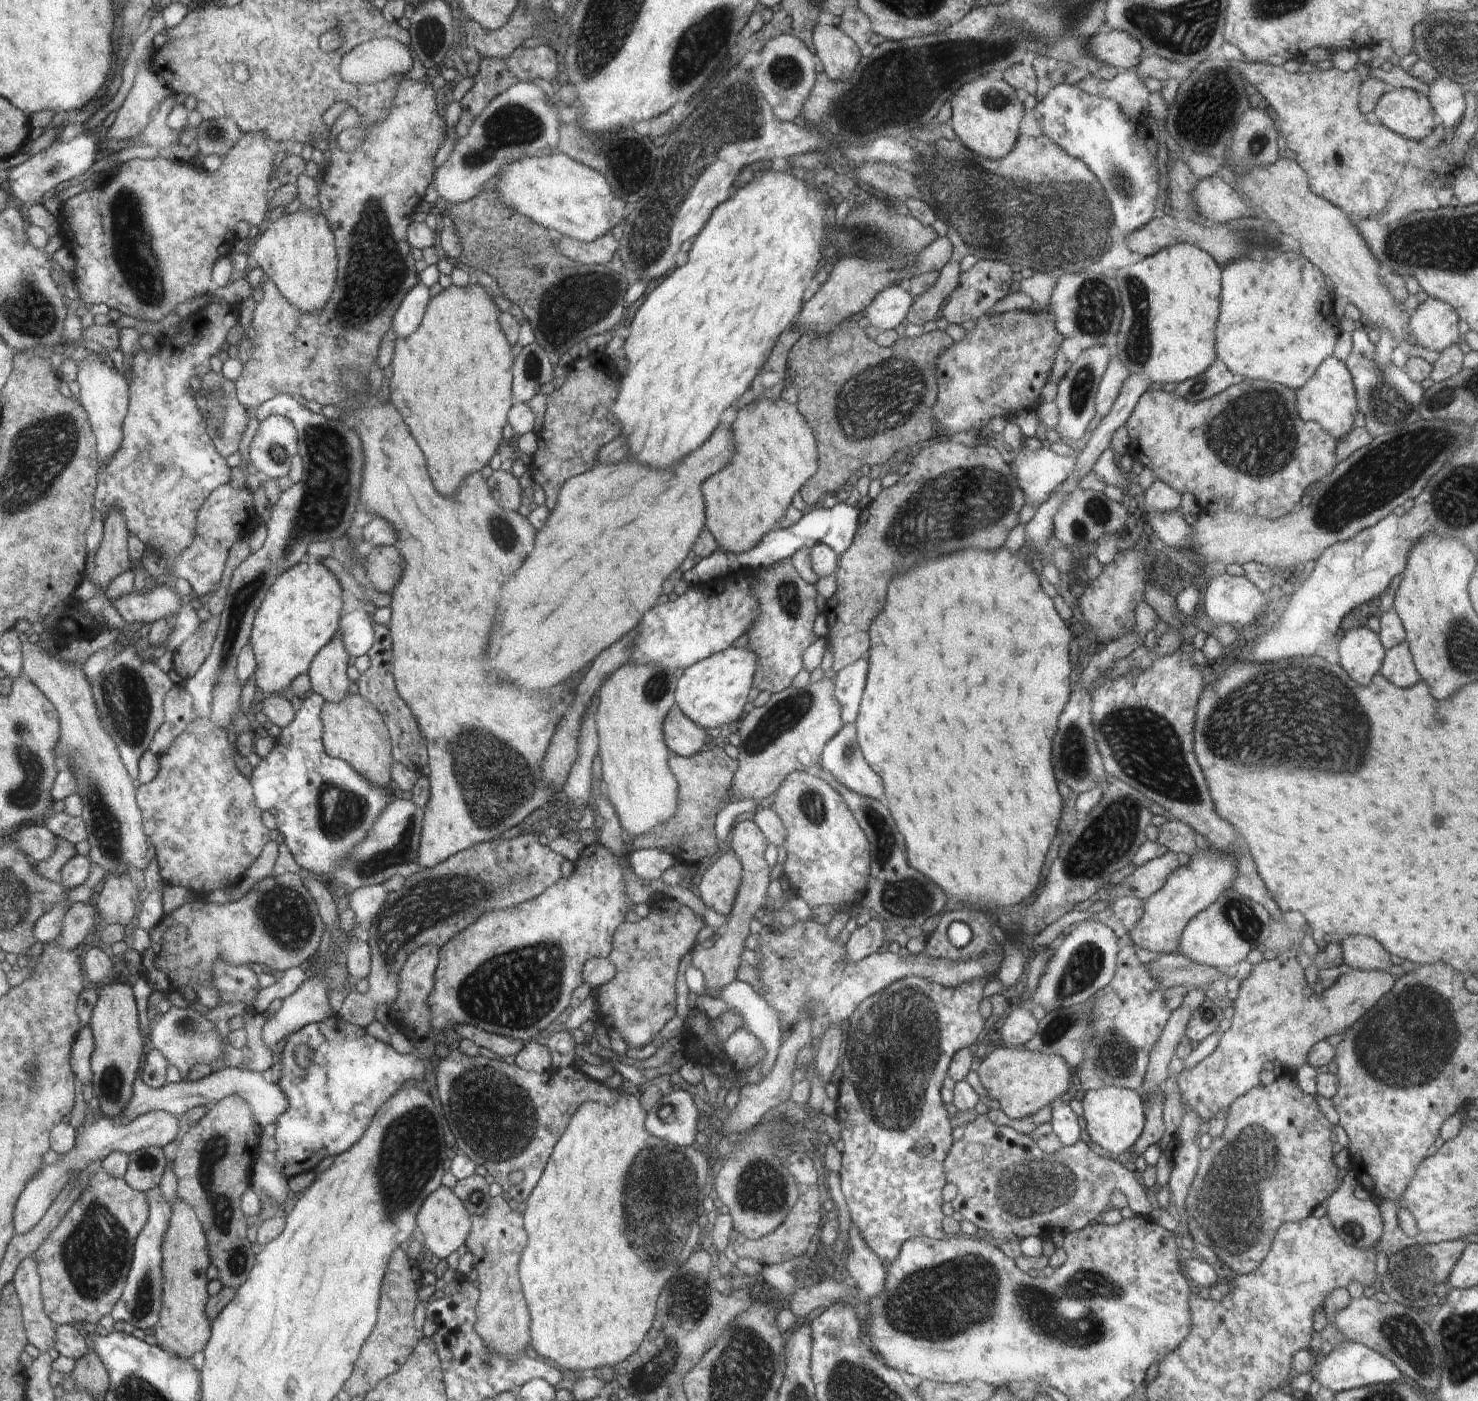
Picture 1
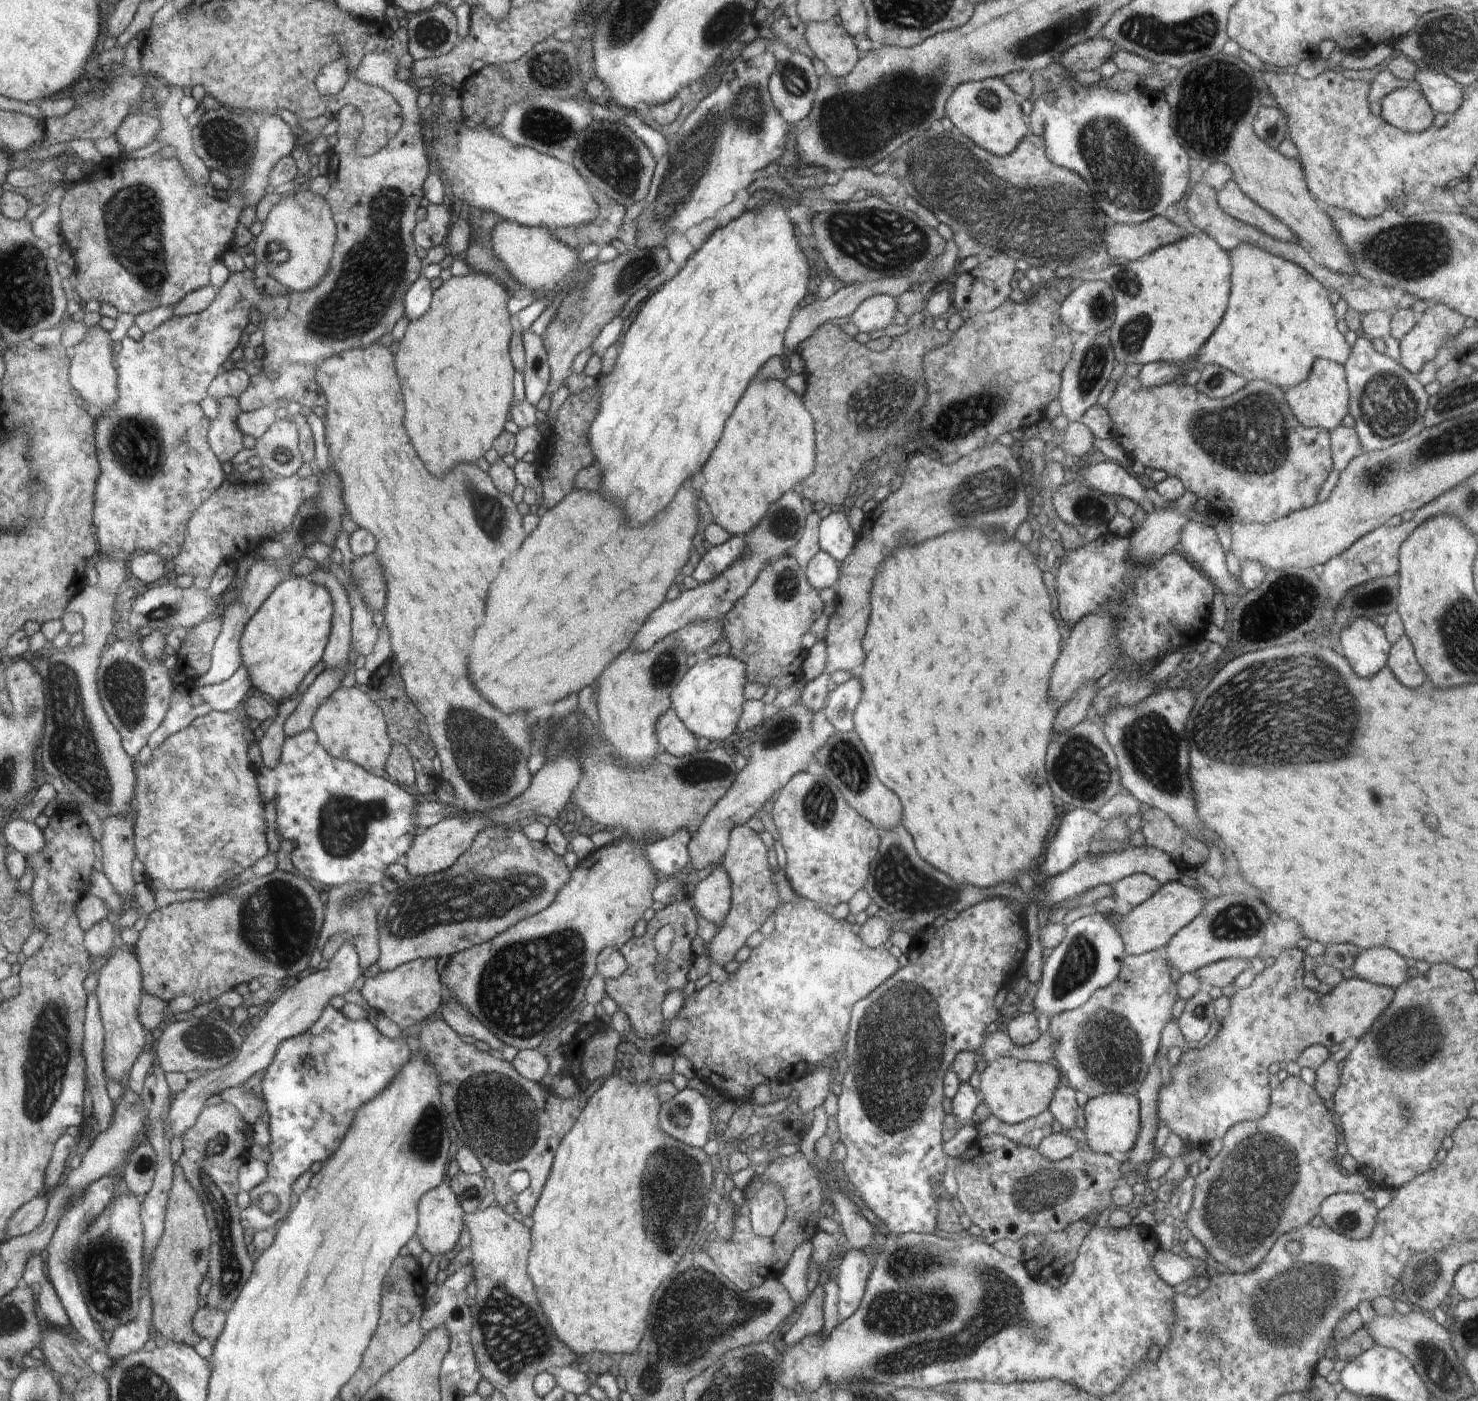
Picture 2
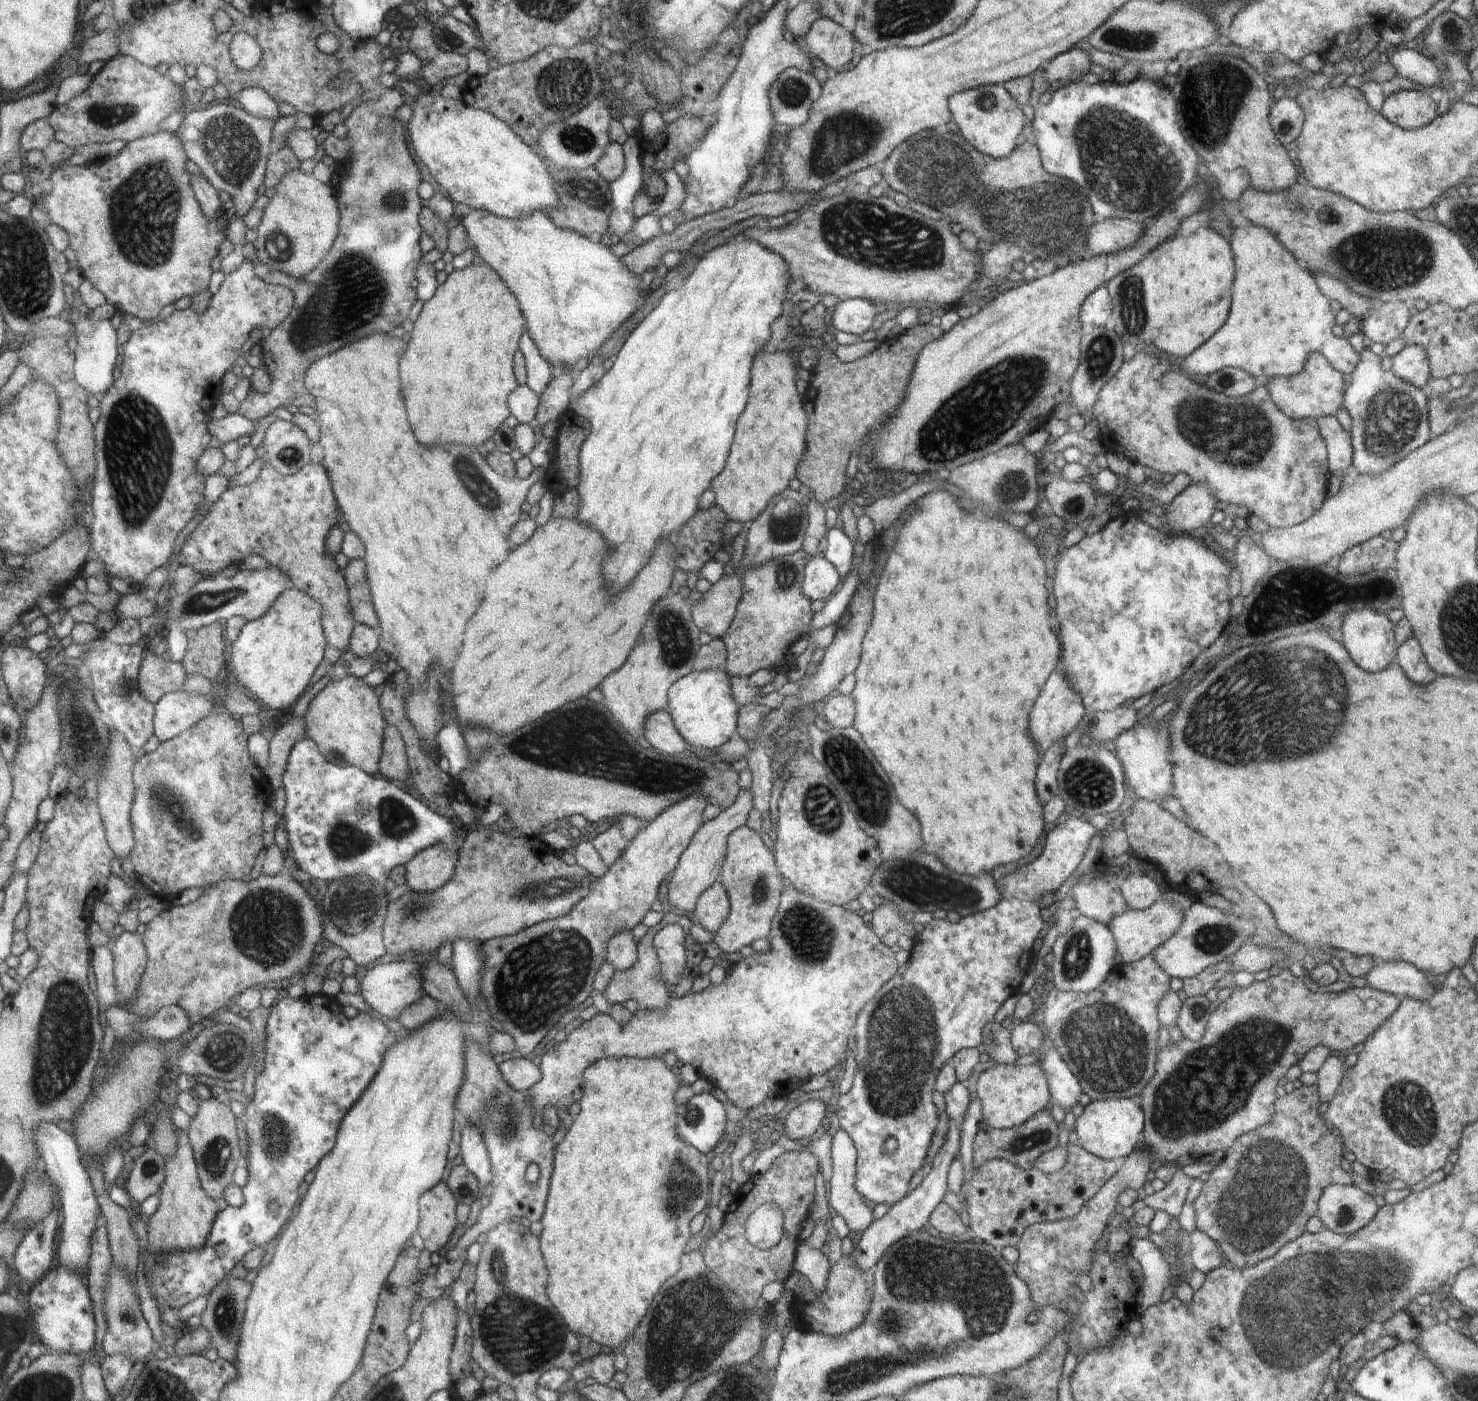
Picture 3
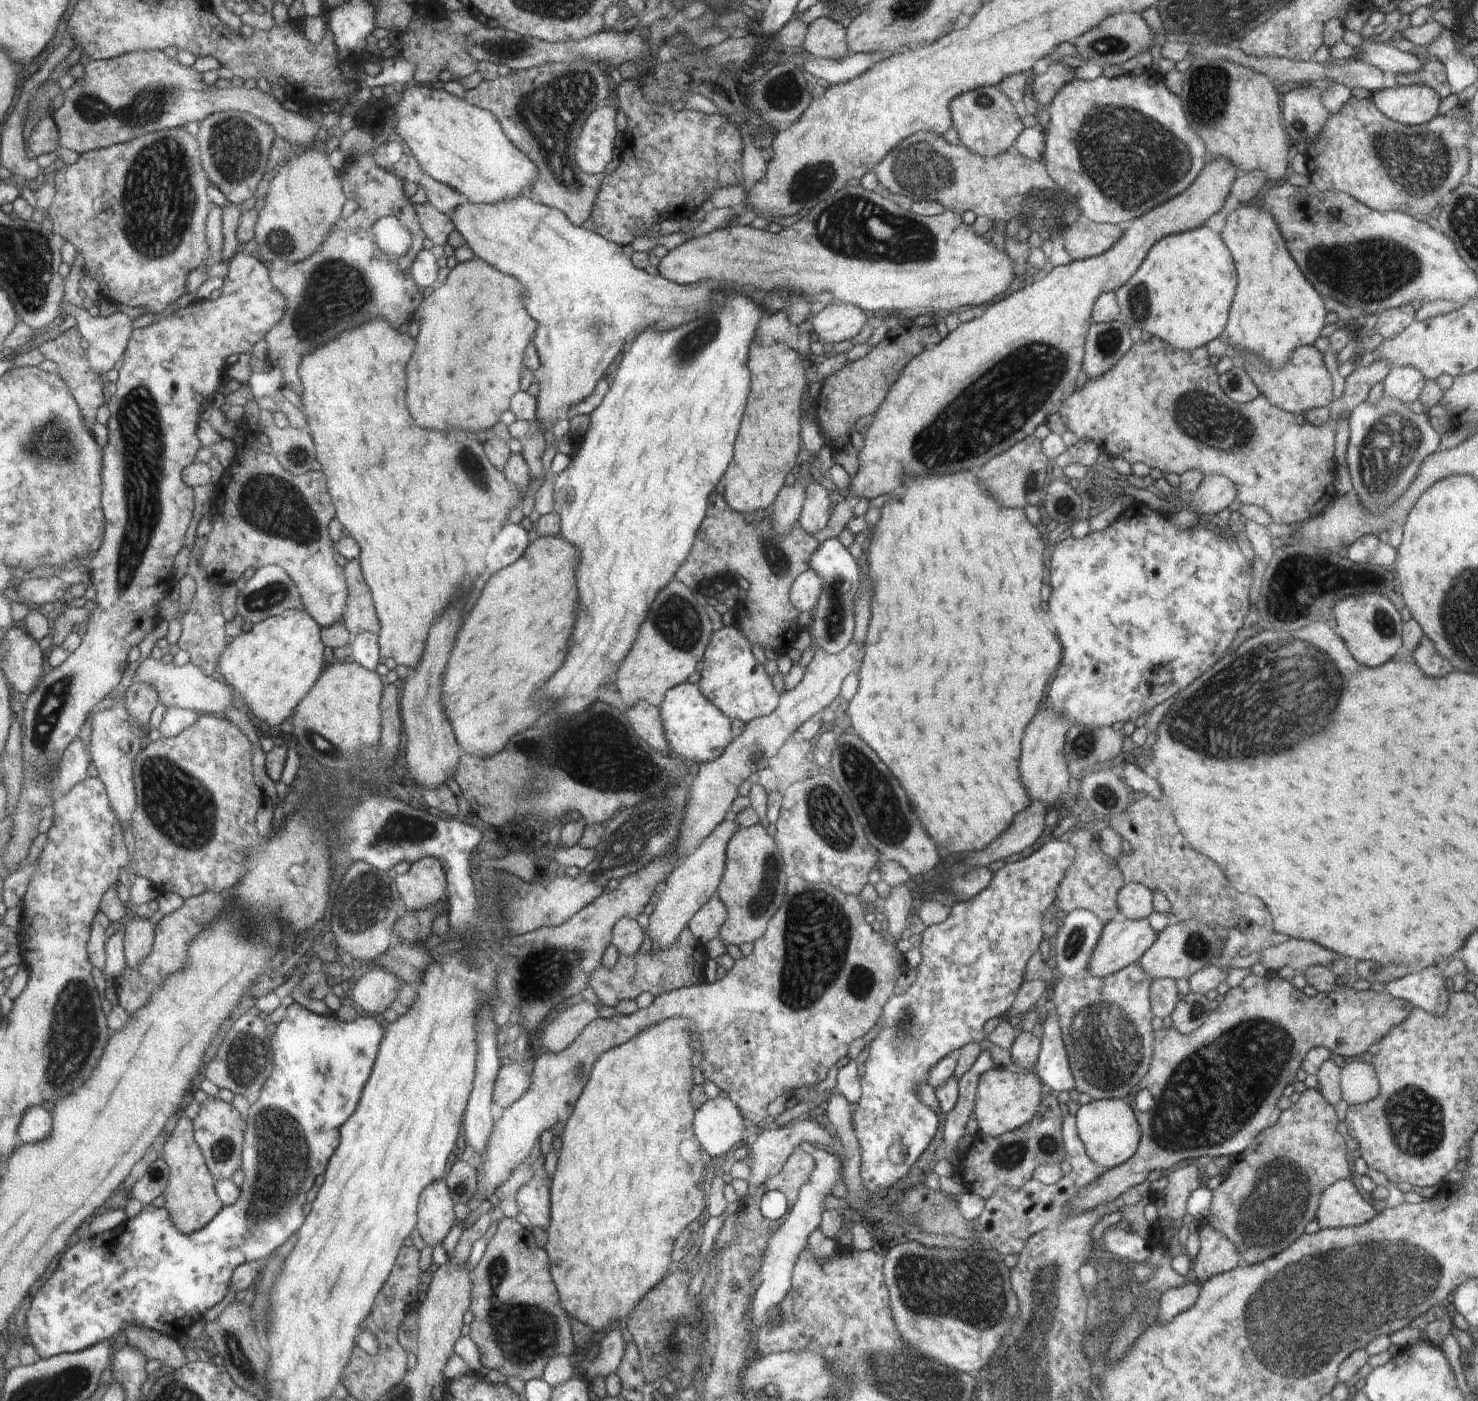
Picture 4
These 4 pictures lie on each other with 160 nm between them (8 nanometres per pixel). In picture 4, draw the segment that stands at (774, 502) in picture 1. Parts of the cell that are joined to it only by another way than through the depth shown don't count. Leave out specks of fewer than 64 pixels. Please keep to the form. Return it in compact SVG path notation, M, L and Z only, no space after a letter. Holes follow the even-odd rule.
M754 340L749 356L750 370L754 370L750 372L750 390L754 394L750 394L750 406L746 406L746 422L742 422L742 434L738 434L738 454L734 454L734 466L726 470L723 492L726 502L742 514L772 506L784 486L784 478L799 464L800 402L807 377L801 355L794 348L786 350L785 343Z

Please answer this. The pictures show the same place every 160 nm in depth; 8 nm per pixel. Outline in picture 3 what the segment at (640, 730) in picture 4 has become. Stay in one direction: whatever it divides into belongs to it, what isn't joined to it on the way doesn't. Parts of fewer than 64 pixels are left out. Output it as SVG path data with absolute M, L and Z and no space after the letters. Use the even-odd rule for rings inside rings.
M666 709L650 714L642 735L653 748L670 756L682 754L689 745L685 736L678 731L673 716Z

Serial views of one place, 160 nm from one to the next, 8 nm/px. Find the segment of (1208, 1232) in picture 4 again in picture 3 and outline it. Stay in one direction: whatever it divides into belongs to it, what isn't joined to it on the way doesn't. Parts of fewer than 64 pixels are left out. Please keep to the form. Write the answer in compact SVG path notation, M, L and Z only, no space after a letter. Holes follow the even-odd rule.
M1194 1230L1194 1232L1187 1235L1190 1243L1189 1253L1192 1259L1192 1269L1199 1270L1206 1275L1212 1270L1219 1268L1223 1259L1220 1246L1198 1230Z

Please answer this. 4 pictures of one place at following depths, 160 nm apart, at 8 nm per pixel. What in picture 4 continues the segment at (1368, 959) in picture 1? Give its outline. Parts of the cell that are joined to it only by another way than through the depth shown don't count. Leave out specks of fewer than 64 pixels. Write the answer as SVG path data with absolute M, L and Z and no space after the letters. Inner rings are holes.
M1436 964L1412 970L1402 978L1390 981L1385 990L1393 997L1407 1000L1431 1015L1443 1015L1449 1003L1450 992L1446 989L1442 969Z

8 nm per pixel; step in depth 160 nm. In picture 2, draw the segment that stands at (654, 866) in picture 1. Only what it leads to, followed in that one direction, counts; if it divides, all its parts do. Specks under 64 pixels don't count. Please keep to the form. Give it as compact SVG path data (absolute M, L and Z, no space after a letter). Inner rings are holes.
M678 829L669 837L647 844L650 862L663 878L672 878L673 874L687 867L691 839L691 832L688 829Z

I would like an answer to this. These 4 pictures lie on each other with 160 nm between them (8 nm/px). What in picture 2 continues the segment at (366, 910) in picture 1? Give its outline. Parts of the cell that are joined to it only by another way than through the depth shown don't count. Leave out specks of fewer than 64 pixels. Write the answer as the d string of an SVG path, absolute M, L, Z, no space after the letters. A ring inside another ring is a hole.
M345 940L344 944L334 953L326 969L311 970L305 976L299 976L292 986L286 988L278 1001L265 1011L262 1018L256 1022L254 1028L245 1032L245 1039L238 1051L237 1057L216 1070L200 1073L196 1078L187 1082L183 1091L173 1096L170 1118L173 1138L182 1136L189 1128L194 1126L206 1104L214 1095L222 1091L243 1085L248 1078L257 1072L265 1071L275 1057L275 1052L283 1040L302 1034L312 1028L319 1019L321 1012L334 997L342 997L352 990L352 986L359 985L364 972L359 965L356 950L351 941Z

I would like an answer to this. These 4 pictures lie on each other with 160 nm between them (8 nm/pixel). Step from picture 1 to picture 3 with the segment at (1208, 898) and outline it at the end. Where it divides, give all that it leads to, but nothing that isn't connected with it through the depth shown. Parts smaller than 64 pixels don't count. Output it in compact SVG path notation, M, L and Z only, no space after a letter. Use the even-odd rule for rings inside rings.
M1162 897L1146 910L1127 909L1117 915L1109 925L1110 932L1116 940L1116 950L1119 951L1119 954L1114 956L1114 965L1131 964L1153 954L1158 946L1178 932L1178 928L1182 926L1182 920L1184 920L1184 910Z

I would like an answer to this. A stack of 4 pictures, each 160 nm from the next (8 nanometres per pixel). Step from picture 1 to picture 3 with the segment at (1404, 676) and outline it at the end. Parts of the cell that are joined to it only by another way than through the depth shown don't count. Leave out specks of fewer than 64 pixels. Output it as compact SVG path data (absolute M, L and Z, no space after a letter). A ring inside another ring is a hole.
M1408 638L1406 642L1398 645L1396 656L1396 661L1402 667L1404 674L1412 682L1424 686L1424 684L1430 684L1436 678L1434 670L1428 668L1424 654L1422 654L1422 648L1420 648L1420 644L1418 644L1416 638Z

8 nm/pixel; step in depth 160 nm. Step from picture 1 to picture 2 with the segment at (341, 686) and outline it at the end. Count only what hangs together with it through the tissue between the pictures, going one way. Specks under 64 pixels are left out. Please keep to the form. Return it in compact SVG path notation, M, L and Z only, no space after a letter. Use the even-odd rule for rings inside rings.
M324 568L316 569L309 579L328 588L332 595L334 606L332 632L322 661L326 669L330 667L342 669L350 658L350 624L353 624L353 620L350 620L350 610L353 608L350 608L351 604L348 604L349 598L346 598L340 580L331 576Z

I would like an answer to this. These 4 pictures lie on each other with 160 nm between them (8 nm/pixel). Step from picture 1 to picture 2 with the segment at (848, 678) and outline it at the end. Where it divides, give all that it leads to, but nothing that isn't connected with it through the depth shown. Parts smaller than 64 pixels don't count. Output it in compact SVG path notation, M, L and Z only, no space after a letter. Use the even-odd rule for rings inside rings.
M855 672L853 678L837 686L837 688L827 694L827 699L824 704L825 713L830 722L842 730L842 732L850 732L854 730L854 724L852 724L852 714L860 702L860 690L861 682L858 680L857 672Z

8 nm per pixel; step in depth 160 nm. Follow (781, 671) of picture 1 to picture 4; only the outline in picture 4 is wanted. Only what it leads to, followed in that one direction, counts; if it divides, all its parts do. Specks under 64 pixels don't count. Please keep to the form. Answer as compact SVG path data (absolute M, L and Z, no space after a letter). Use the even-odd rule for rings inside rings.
M716 493L714 498L710 499L710 514L706 514L706 522L702 521L702 534L698 534L698 542L694 542L694 554L689 554L681 568L677 570L678 581L682 581L691 589L712 588L715 582L728 582L728 586L734 585L736 578L744 578L750 584L748 594L741 603L735 606L739 626L742 634L750 642L759 644L764 650L771 649L780 655L786 655L786 652L794 646L800 630L805 628L798 623L798 614L800 611L792 604L790 590L797 578L804 573L810 566L812 556L820 548L826 539L836 539L837 536L848 526L848 522L854 518L853 508L855 501L846 498L845 501L835 503L831 516L827 520L827 525L818 532L808 534L801 524L796 521L794 526L787 533L777 533L773 529L773 520L768 517L760 522L747 522L744 515L735 511L733 507L726 502L723 494Z

